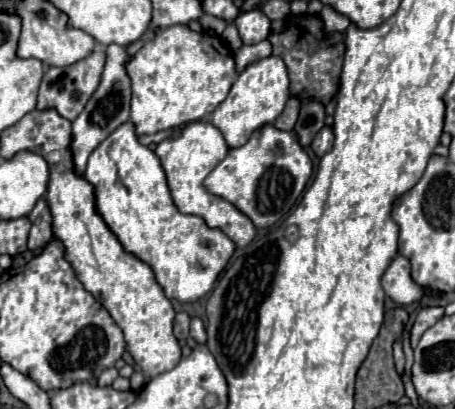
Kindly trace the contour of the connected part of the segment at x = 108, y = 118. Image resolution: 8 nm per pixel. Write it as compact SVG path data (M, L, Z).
M112 43L106 47L106 65L102 71L102 79L90 101L86 103L84 111L78 115L78 119L72 123L72 143L70 143L70 153L72 153L72 163L74 163L74 173L84 175L86 161L90 153L106 139L118 125L126 123L130 119L130 97L132 97L132 85L130 85L130 75L126 71L126 63L132 59L128 49L124 45Z

